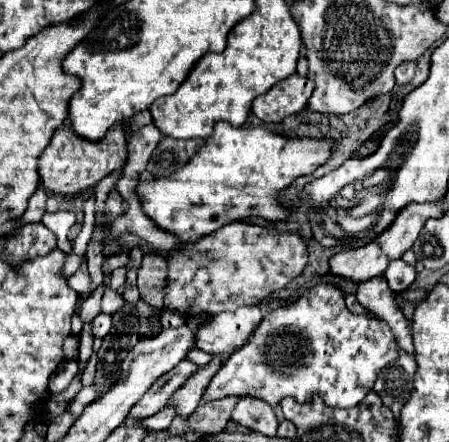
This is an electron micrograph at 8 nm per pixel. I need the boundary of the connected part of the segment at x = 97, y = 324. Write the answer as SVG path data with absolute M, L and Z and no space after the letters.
M99 313L97 317L95 317L95 321L93 321L93 337L105 337L109 331L111 331L111 315L103 315L103 313Z

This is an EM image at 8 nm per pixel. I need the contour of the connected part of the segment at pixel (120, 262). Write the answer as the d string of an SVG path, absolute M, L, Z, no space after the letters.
M121 253L118 255L113 255L104 260L102 264L103 272L112 272L119 267L125 267L129 261L129 253Z

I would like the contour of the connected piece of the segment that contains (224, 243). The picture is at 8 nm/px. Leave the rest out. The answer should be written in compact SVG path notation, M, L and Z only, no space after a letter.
M233 221L223 225L211 235L203 235L199 241L183 243L181 249L167 253L167 283L163 287L165 309L173 309L189 315L217 315L221 311L235 311L241 305L259 305L271 293L281 291L293 277L297 277L307 265L307 243L299 233L277 231L271 225L259 225L253 221Z

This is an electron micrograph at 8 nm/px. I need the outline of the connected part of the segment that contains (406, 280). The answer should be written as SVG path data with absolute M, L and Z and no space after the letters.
M395 259L395 261L391 261L391 265L389 265L387 271L383 273L383 277L387 279L391 291L403 293L403 291L407 291L407 289L411 287L411 283L415 281L417 271L415 271L413 265L405 263L403 259Z

